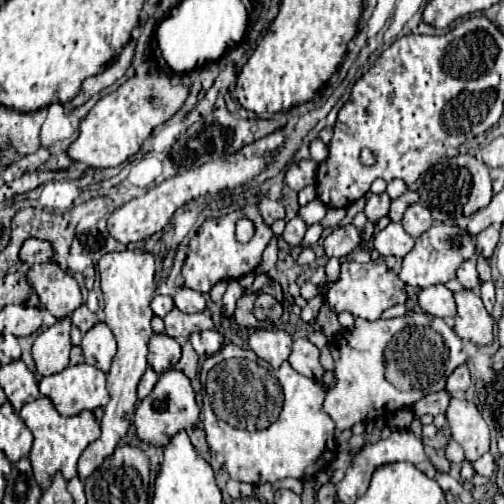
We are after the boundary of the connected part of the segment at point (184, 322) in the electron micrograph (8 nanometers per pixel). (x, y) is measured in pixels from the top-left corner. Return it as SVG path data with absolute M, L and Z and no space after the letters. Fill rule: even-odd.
M176 307L164 317L164 323L166 323L166 335L170 335L174 339L184 339L194 331L204 331L204 329L214 327L214 323L208 315L204 315L204 313L188 315L188 313L178 311Z

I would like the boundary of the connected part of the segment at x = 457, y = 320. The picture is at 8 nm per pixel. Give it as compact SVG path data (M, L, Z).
M456 291L454 301L458 313L454 317L454 331L476 345L490 345L494 339L492 315L484 309L484 303L476 291Z

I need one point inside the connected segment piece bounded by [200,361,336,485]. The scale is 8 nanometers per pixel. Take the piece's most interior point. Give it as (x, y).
(301, 442)

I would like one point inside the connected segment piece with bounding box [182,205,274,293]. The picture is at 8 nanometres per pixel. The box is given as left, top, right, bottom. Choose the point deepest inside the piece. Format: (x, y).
(214, 255)

